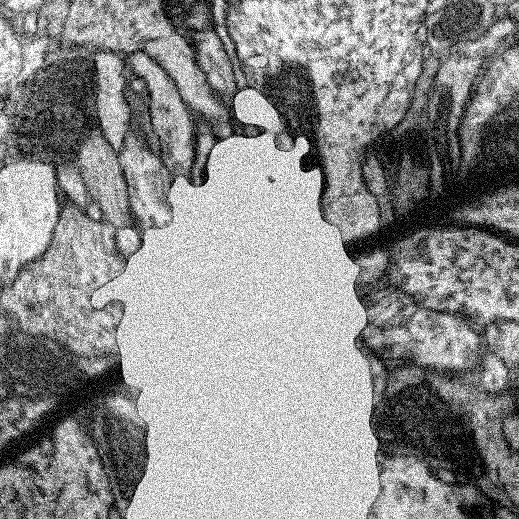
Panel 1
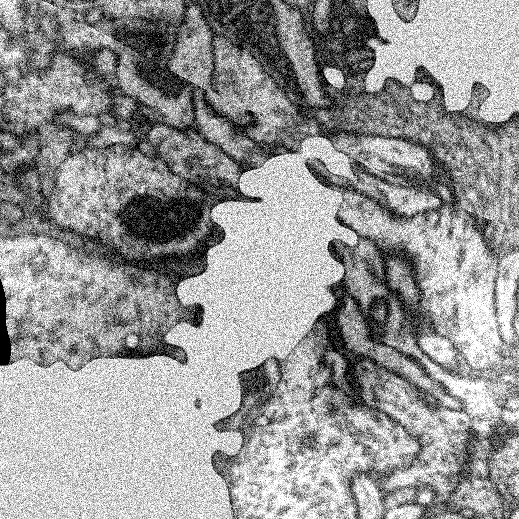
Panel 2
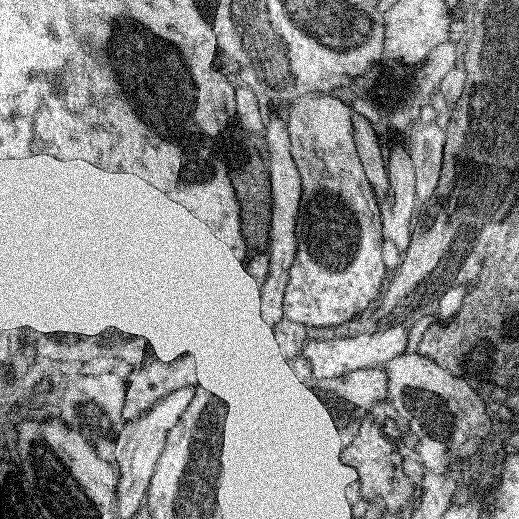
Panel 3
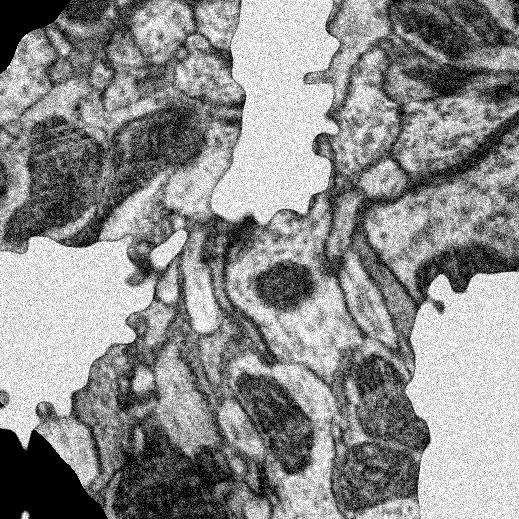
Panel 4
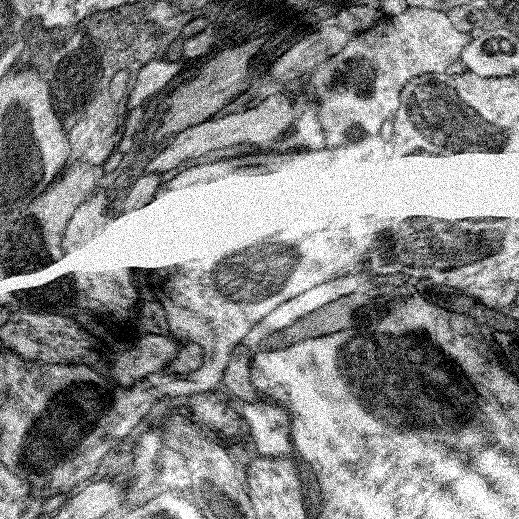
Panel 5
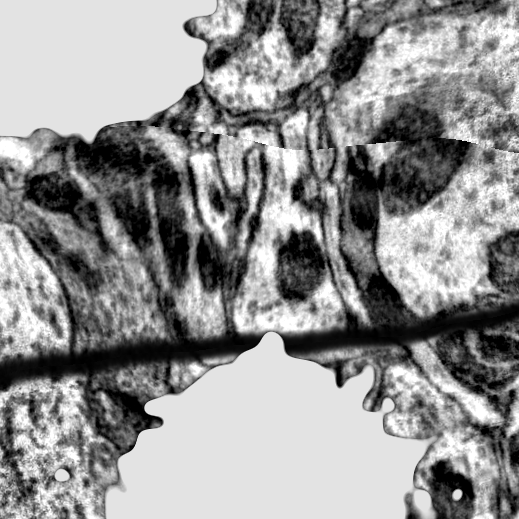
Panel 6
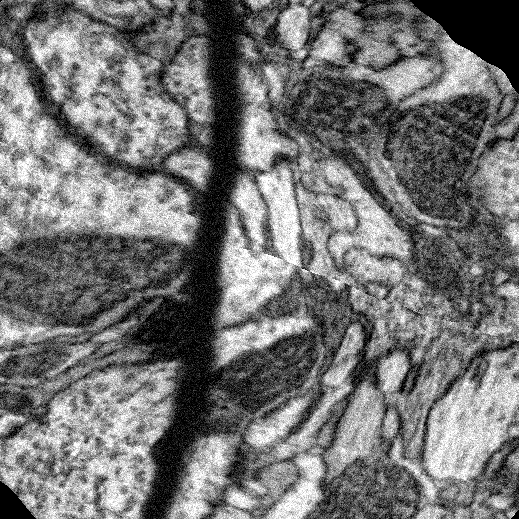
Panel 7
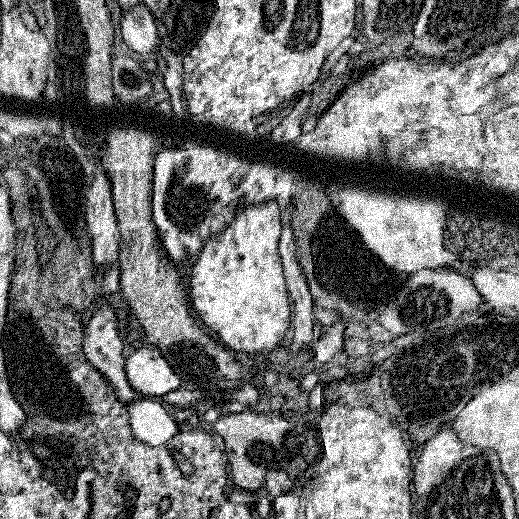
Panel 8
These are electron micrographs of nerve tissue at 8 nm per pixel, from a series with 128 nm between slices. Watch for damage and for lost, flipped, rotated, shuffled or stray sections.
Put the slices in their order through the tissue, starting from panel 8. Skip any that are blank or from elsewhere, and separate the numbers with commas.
8, 6, 3, 5, 4, 7, 1, 2

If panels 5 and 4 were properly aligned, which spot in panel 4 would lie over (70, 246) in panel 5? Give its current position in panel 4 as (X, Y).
(173, 183)

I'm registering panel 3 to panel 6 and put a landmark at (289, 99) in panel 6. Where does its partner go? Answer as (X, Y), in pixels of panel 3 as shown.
(270, 67)

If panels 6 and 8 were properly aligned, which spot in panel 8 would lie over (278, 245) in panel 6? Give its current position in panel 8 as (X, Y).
(236, 229)

